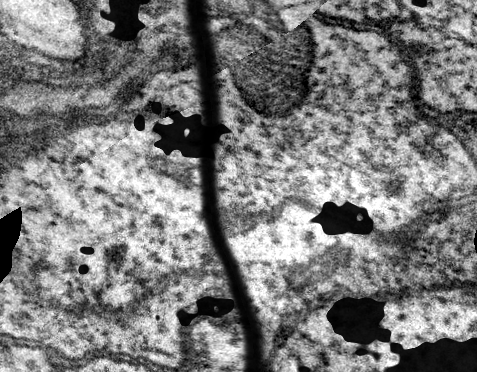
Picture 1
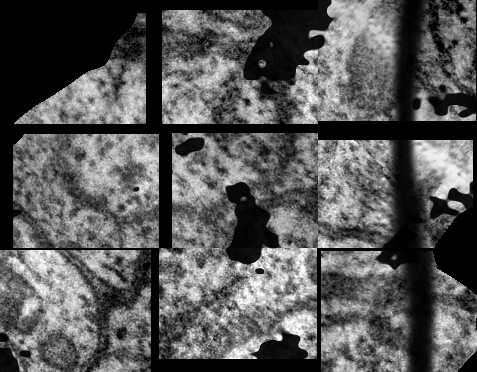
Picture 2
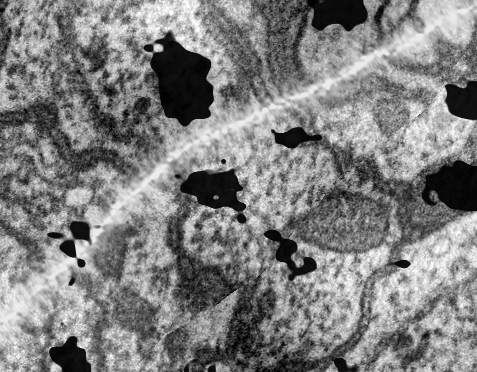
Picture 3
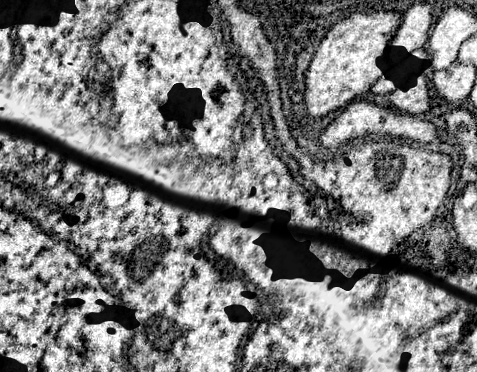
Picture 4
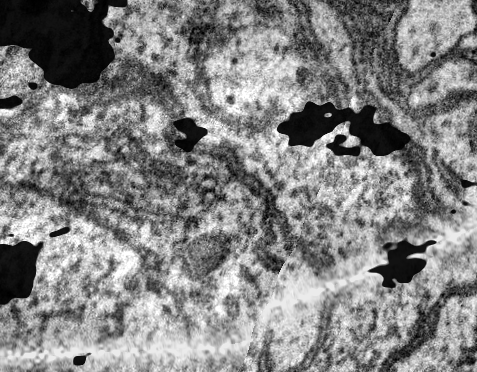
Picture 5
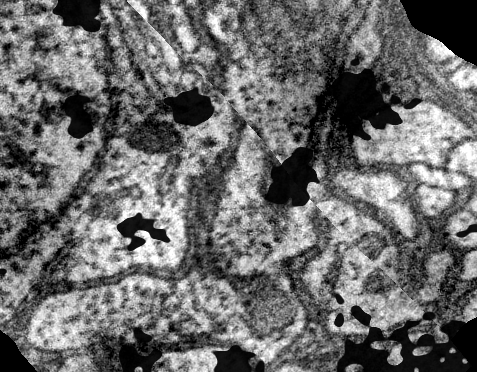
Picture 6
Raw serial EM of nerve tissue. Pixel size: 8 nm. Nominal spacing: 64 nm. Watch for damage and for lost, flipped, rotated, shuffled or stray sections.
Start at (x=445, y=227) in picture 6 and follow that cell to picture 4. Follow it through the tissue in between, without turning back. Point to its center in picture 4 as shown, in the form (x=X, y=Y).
(x=454, y=86)

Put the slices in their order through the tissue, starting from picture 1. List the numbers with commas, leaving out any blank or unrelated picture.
1, 2, 3, 4, 5, 6

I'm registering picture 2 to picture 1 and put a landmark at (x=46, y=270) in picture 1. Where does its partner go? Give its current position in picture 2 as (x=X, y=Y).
(x=66, y=153)

